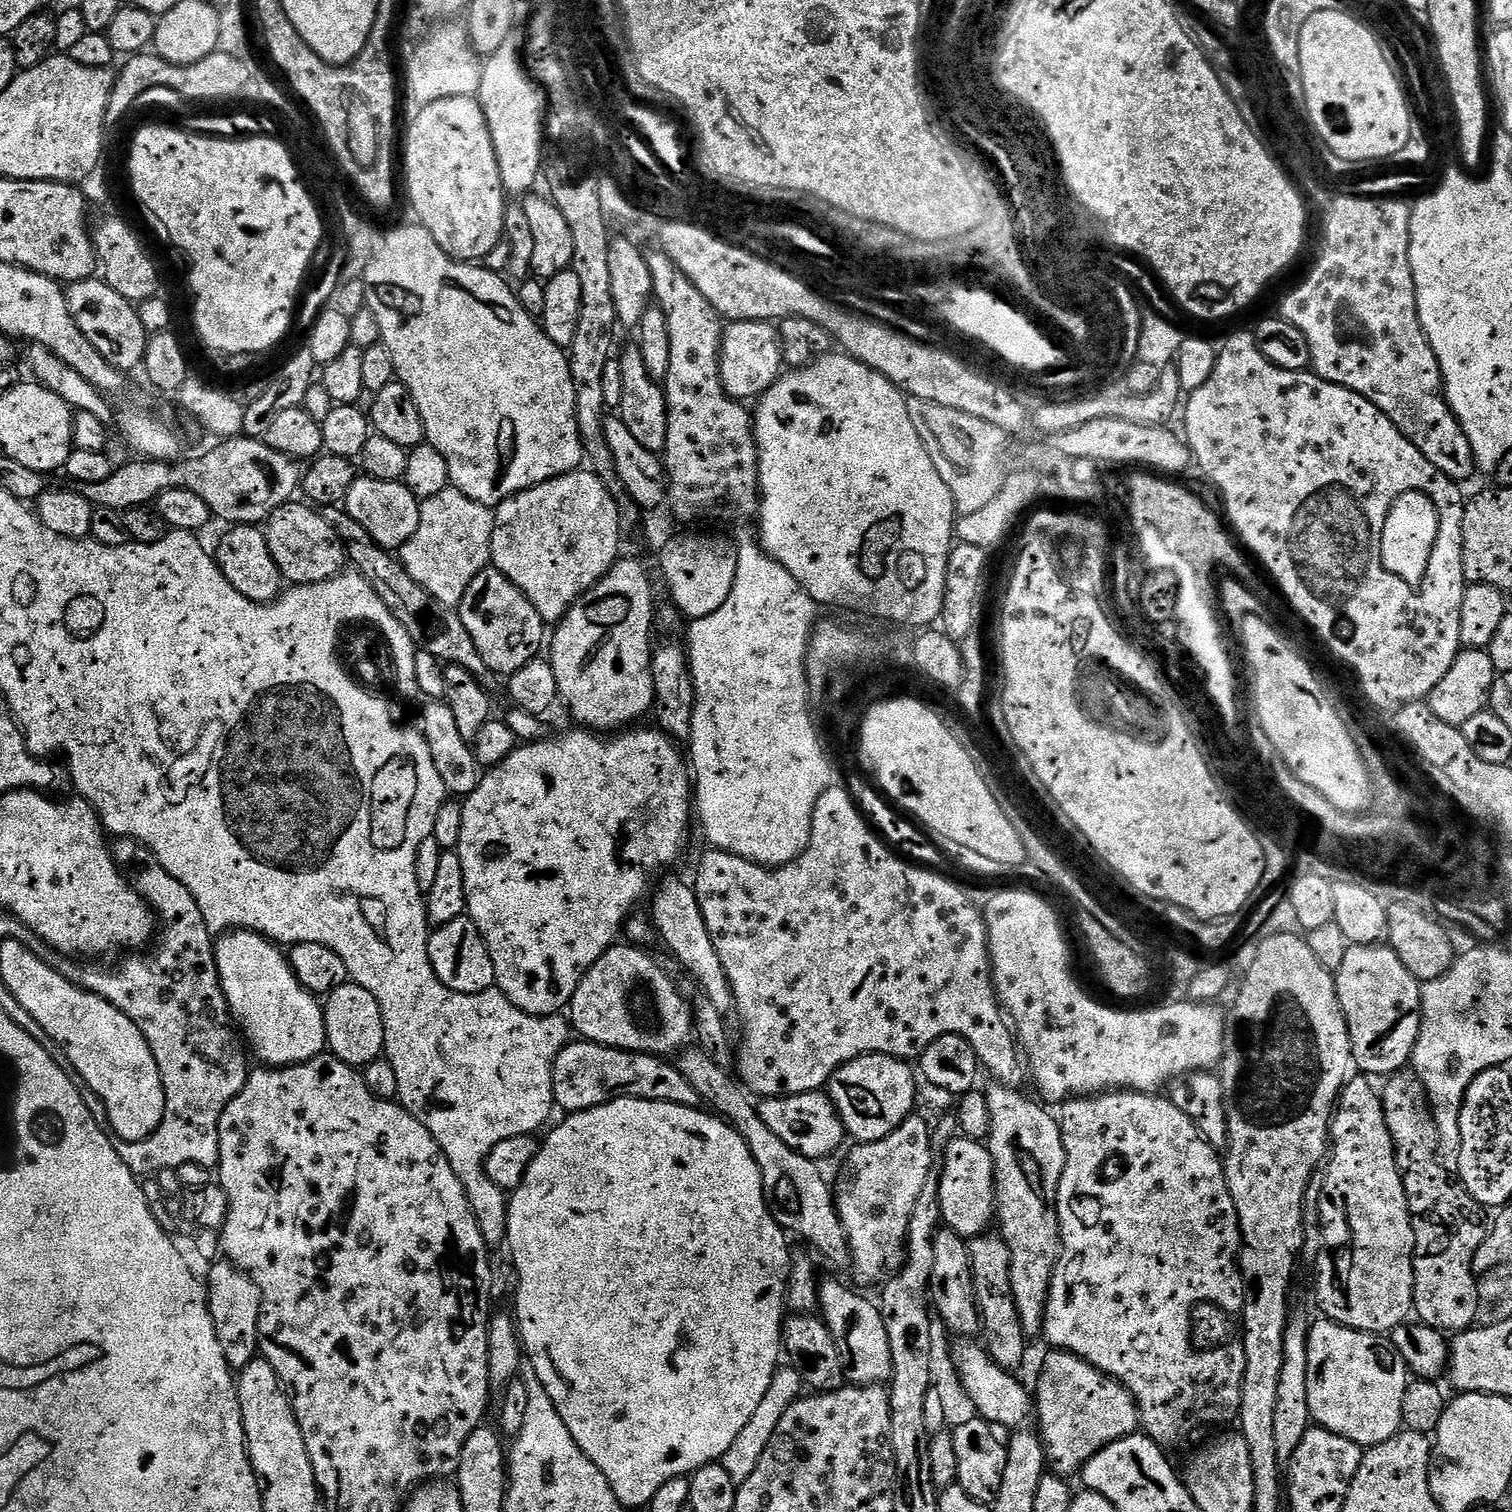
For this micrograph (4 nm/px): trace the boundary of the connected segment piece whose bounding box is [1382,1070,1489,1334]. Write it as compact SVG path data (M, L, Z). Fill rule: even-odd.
M1405 1070L1396 1073L1394 1076L1387 1077L1385 1088L1382 1088L1382 1099L1384 1102L1384 1117L1386 1118L1386 1126L1390 1130L1392 1135L1392 1144L1396 1147L1396 1164L1400 1168L1400 1174L1404 1178L1404 1193L1408 1199L1408 1213L1412 1219L1412 1225L1414 1226L1414 1238L1416 1239L1416 1253L1414 1254L1414 1298L1412 1299L1412 1307L1415 1315L1418 1317L1419 1323L1428 1324L1430 1327L1434 1327L1437 1331L1443 1334L1459 1334L1461 1332L1468 1331L1477 1323L1476 1315L1478 1314L1478 1294L1480 1293L1480 1286L1478 1283L1477 1273L1474 1271L1474 1265L1476 1263L1476 1251L1482 1246L1482 1242L1488 1237L1489 1229L1484 1228L1484 1214L1485 1209L1480 1206L1474 1197L1471 1196L1464 1188L1464 1185L1457 1182L1453 1177L1448 1177L1448 1172L1442 1165L1436 1161L1436 1144L1434 1139L1436 1136L1436 1126L1432 1122L1432 1113L1430 1111L1430 1105L1426 1099L1426 1093L1424 1091L1424 1083L1420 1081L1420 1077L1416 1075L1415 1071Z

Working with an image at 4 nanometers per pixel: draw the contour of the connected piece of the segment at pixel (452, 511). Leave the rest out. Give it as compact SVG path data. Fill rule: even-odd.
M449 490L423 501L420 525L402 549L406 570L428 591L437 605L458 606L466 586L492 558L492 535L496 525L495 511L489 505L472 500L465 492Z

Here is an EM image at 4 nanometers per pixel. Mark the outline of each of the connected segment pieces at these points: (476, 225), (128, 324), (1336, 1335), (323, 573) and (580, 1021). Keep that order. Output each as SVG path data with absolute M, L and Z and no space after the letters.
M459 96L458 98L442 98L438 102L430 102L419 109L420 112L412 120L408 128L408 137L404 140L404 176L408 179L408 196L412 199L412 208L416 211L415 219L438 242L438 246L447 256L465 262L480 262L494 246L498 246L504 239L504 200L506 193L502 186L502 174L498 168L498 158L494 152L494 142L490 138L490 126L486 126L486 114L482 110L476 96Z
M102 278L79 280L66 288L68 309L82 334L90 338L90 346L110 362L110 366L121 372L131 373L131 368L139 369L144 362L149 332L142 326L142 318L137 305L133 301L122 298L118 290L114 290Z
M1320 1318L1315 1321L1308 1335L1308 1373L1306 1374L1306 1390L1310 1398L1310 1414L1313 1421L1319 1427L1330 1430L1334 1434L1338 1434L1342 1438L1350 1438L1350 1442L1360 1445L1361 1448L1367 1450L1373 1448L1376 1444L1386 1442L1391 1436L1396 1435L1402 1428L1402 1398L1406 1394L1410 1383L1410 1371L1406 1362L1403 1361L1402 1355L1392 1344L1391 1339L1385 1338L1383 1335L1375 1332L1359 1332L1353 1328L1347 1328L1341 1324L1336 1324L1333 1320Z
M289 502L278 506L278 510L270 514L263 529L270 558L274 558L281 577L289 585L295 586L326 582L330 578L339 576L346 568L345 543L320 510L308 502L296 503Z
M628 942L613 944L590 966L572 996L571 1012L570 1023L585 1041L622 1051L664 1058L667 1052L679 1053L694 1036L693 1005L684 1001L667 970L648 950Z

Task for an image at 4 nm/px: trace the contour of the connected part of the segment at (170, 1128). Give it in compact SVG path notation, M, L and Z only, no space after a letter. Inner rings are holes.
M131 838L121 839L117 844L120 845L115 845L114 848L116 863L119 864L121 869L126 873L132 887L152 905L158 917L158 935L155 937L154 947L151 949L153 952L150 953L149 956L140 956L144 954L129 955L132 957L130 957L129 960L122 961L120 969L118 969L117 972L80 972L77 975L75 974L74 980L77 984L91 992L100 993L105 1000L108 1000L114 1007L120 1008L121 1011L137 1024L138 1030L145 1036L145 1040L149 1044L150 1050L153 1052L154 1061L157 1062L157 1068L161 1074L161 1082L165 1090L165 1116L162 1118L161 1124L158 1125L156 1130L150 1133L146 1139L138 1141L137 1144L117 1139L115 1141L116 1153L124 1159L125 1164L131 1168L132 1172L138 1178L151 1177L153 1174L166 1170L167 1168L181 1168L184 1164L201 1164L207 1168L215 1169L220 1162L220 1119L226 1110L226 1106L238 1093L240 1093L242 1086L248 1081L250 1065L248 1065L247 1058L244 1057L246 1048L242 1043L241 1037L238 1035L237 1029L234 1027L232 1013L228 1010L228 1003L226 1002L224 991L220 985L220 975L218 974L218 966L216 965L214 933L206 926L206 922L202 918L202 910L199 909L199 904L194 898L194 894L192 894L174 874L168 872L167 869L164 868L162 862L158 862L158 858L149 848L145 848L144 845L136 843L136 841Z

